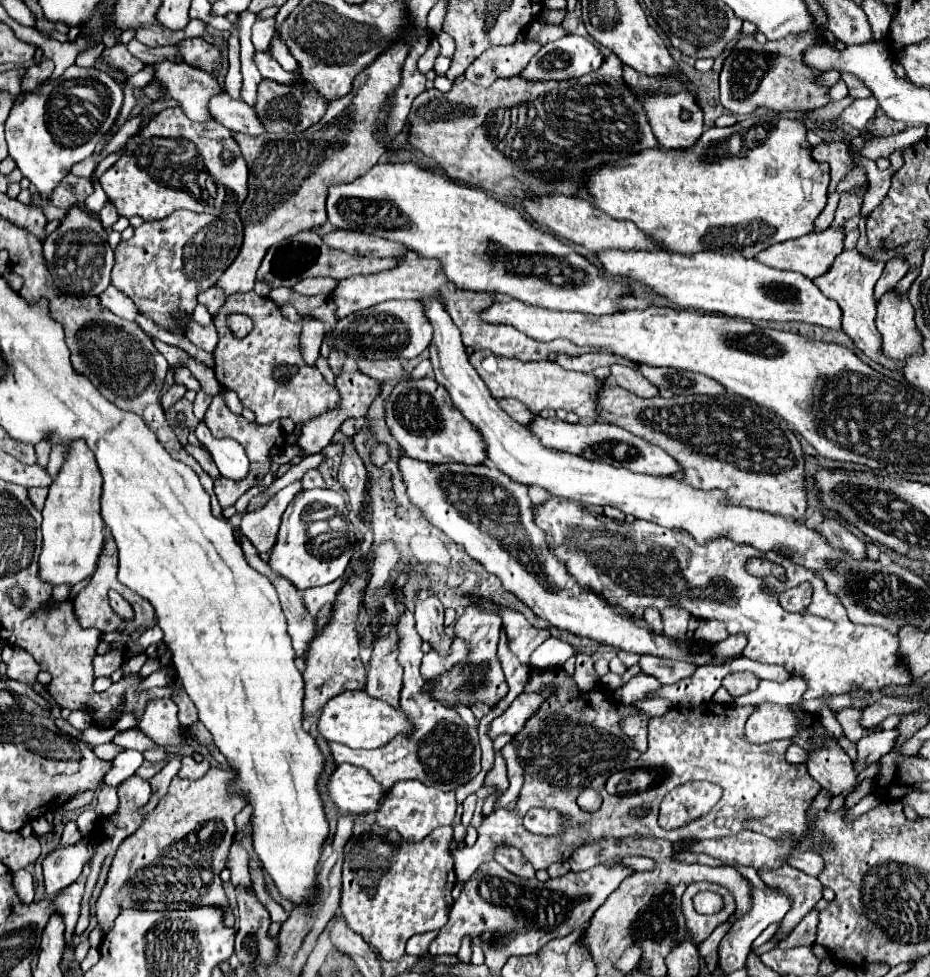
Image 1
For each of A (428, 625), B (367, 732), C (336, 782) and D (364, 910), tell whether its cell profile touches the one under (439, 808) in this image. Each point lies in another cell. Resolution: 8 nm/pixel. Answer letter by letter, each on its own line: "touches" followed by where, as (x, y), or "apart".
A: apart
B: apart
C: touches (383, 802)
D: touches (404, 837)

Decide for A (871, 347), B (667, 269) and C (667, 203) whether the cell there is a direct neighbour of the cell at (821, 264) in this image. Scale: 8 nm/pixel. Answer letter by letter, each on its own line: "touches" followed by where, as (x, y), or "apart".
A: touches (830, 267)
B: touches (784, 269)
C: touches (784, 241)

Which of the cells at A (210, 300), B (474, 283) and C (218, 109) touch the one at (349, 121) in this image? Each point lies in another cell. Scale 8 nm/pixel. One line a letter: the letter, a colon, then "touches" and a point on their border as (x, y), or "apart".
A: touches (221, 289)
B: touches (342, 183)
C: touches (248, 135)

